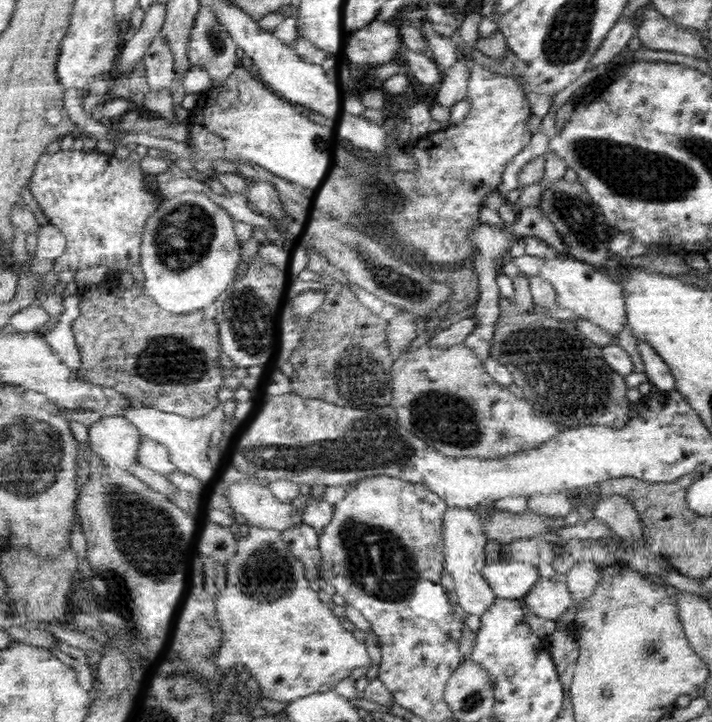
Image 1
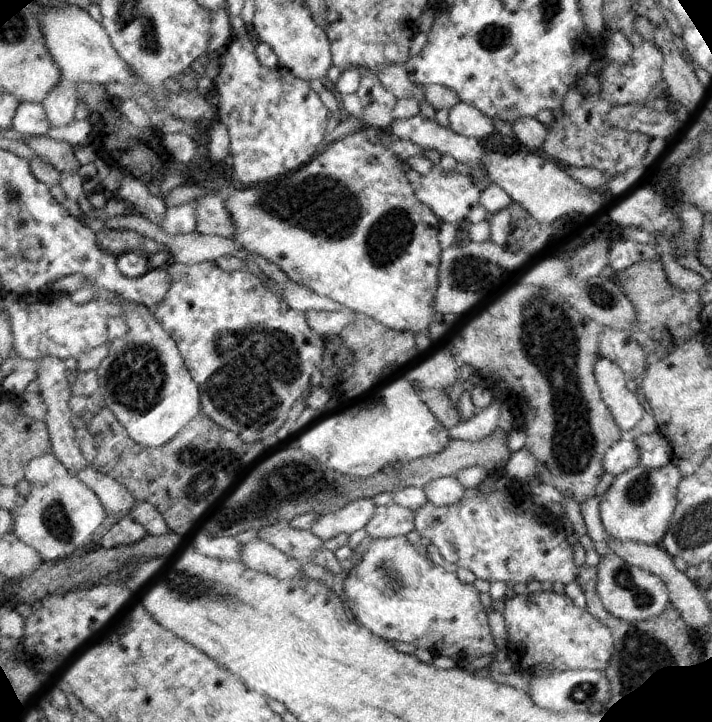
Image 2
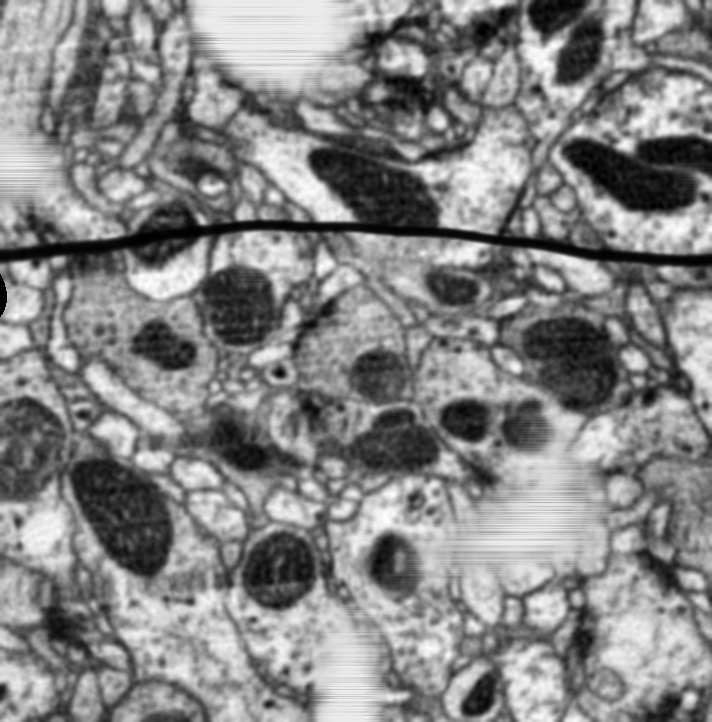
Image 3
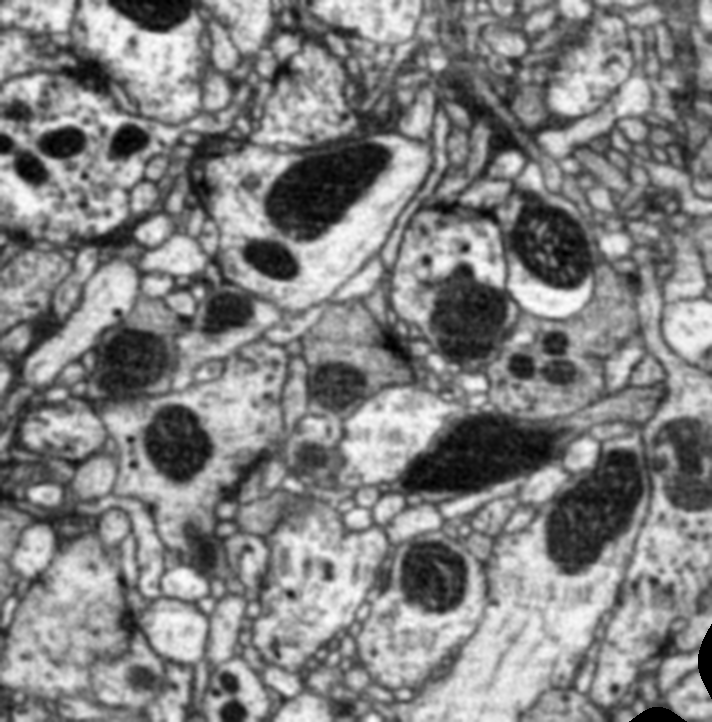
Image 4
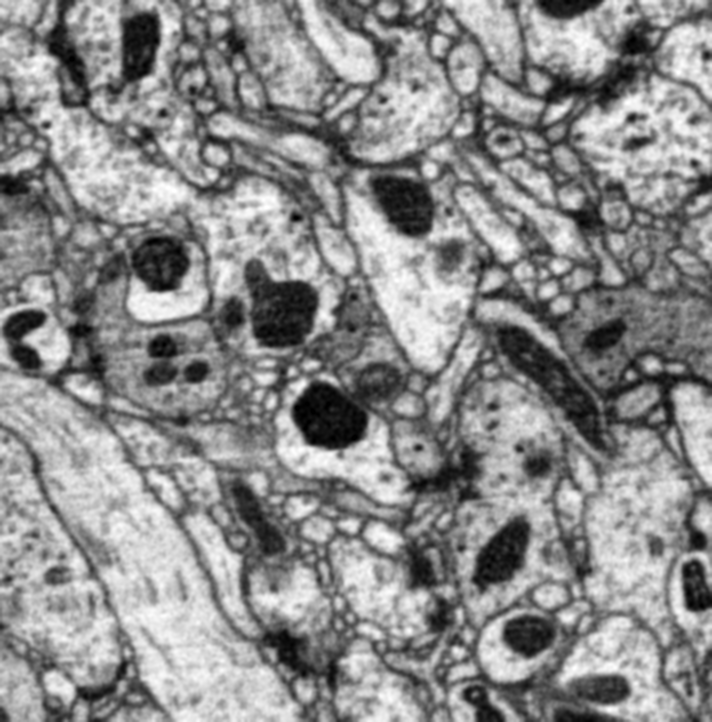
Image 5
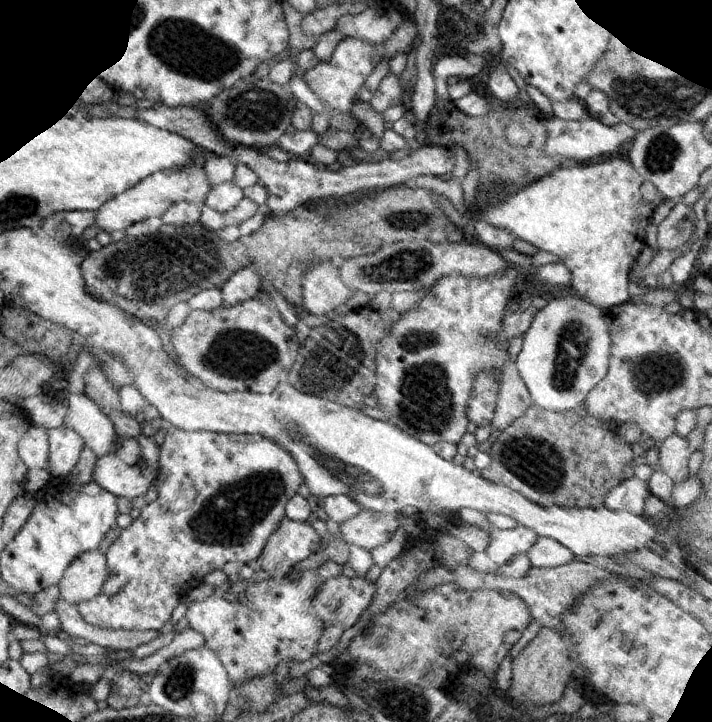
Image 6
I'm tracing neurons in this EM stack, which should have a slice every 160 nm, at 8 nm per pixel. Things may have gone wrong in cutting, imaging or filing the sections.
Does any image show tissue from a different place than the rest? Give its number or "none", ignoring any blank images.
none

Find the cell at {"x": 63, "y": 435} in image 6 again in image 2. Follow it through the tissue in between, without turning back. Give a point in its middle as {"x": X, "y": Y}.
{"x": 640, "y": 507}

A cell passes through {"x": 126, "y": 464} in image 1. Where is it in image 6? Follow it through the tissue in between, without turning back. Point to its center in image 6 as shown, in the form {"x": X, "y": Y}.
{"x": 543, "y": 552}

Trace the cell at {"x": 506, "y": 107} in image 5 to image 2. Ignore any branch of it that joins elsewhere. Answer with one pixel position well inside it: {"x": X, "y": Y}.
{"x": 395, "y": 77}

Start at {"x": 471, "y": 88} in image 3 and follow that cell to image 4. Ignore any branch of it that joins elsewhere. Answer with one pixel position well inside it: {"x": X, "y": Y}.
{"x": 223, "y": 57}

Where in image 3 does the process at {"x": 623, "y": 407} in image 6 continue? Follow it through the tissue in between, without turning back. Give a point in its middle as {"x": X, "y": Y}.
{"x": 61, "y": 217}

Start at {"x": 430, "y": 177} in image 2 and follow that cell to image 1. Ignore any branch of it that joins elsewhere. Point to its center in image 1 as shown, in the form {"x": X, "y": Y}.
{"x": 580, "y": 290}

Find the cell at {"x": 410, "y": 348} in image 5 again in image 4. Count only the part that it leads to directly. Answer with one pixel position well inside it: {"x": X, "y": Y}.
{"x": 316, "y": 215}

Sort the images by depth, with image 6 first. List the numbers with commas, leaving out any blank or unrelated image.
6, 1, 3, 4, 2, 5

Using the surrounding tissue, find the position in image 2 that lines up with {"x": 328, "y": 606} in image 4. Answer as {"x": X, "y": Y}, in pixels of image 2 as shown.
{"x": 499, "y": 553}

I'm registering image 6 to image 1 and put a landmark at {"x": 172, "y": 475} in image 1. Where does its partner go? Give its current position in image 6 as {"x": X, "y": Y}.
{"x": 473, "y": 558}

